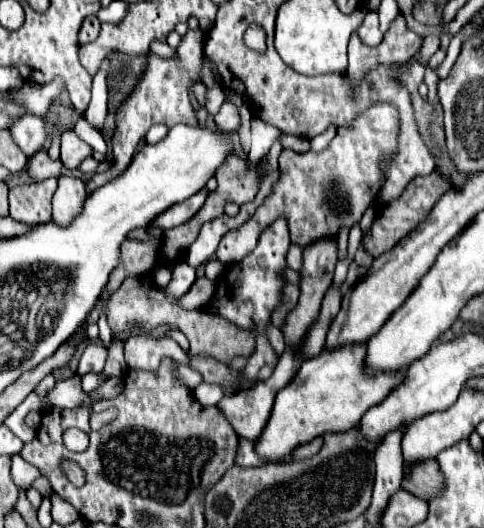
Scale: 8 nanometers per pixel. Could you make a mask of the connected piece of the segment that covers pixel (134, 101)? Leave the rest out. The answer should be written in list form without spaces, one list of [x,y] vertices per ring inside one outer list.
[[[189,30],[183,36],[181,44],[177,46],[175,56],[169,60],[159,58],[153,52],[147,54],[147,66],[141,80],[137,82],[129,98],[121,104],[121,108],[115,112],[115,132],[111,138],[113,150],[115,150],[113,168],[103,174],[95,174],[87,182],[87,192],[103,186],[111,178],[115,178],[121,170],[125,170],[125,166],[129,166],[135,154],[137,142],[147,134],[147,130],[153,124],[165,124],[169,128],[175,124],[189,124],[189,126],[197,124],[197,116],[191,104],[191,86],[195,82],[201,82],[201,66],[203,66],[203,32],[201,30]]]

